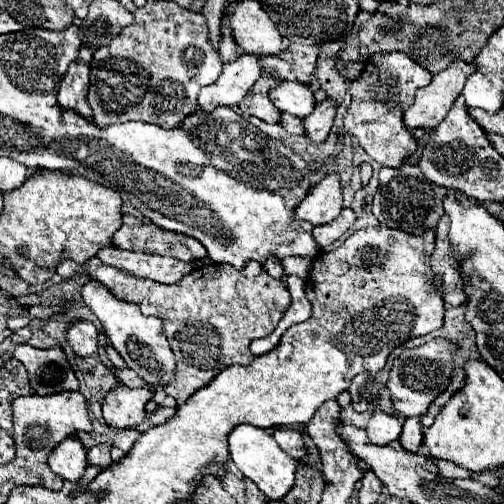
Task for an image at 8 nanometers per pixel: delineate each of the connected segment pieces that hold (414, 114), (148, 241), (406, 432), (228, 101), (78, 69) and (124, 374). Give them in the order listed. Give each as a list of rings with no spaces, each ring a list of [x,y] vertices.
[[[458,59],[448,69],[434,75],[428,87],[416,91],[414,105],[408,111],[404,111],[406,127],[408,129],[436,127],[438,121],[446,117],[446,113],[462,93],[462,87],[470,73],[474,73],[474,65]]]
[[[124,215],[124,225],[116,231],[112,241],[120,249],[148,251],[190,263],[206,257],[204,245],[200,241],[194,241],[194,237],[158,229],[158,225],[154,225],[152,221],[142,221],[130,215]]]
[[[408,417],[404,421],[404,429],[402,429],[402,437],[400,437],[400,445],[412,453],[416,453],[422,445],[422,427],[420,427],[420,419],[418,417]]]
[[[240,55],[236,61],[224,65],[222,75],[210,87],[202,87],[198,93],[198,107],[204,113],[216,107],[240,105],[244,95],[260,77],[260,55]]]
[[[82,45],[78,59],[70,65],[68,73],[64,75],[64,79],[60,83],[60,93],[58,93],[60,109],[70,109],[84,117],[92,117],[92,111],[86,103],[90,61],[92,61],[92,51],[90,51],[90,47]]]
[[[116,369],[116,373],[118,373],[118,377],[120,377],[120,381],[126,385],[126,387],[146,387],[146,389],[150,389],[150,385],[146,385],[132,369]]]

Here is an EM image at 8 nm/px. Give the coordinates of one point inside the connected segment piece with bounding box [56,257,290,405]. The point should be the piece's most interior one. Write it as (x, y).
(211, 316)

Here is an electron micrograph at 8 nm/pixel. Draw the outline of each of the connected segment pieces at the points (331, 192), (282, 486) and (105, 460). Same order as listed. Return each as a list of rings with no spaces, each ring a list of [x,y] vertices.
[[[330,173],[298,205],[296,217],[306,219],[312,225],[324,225],[334,221],[340,215],[340,211],[342,211],[340,173]]]
[[[238,425],[230,433],[230,457],[242,475],[252,479],[270,501],[280,501],[294,487],[296,473],[300,469],[300,461],[282,451],[270,433],[252,425]]]
[[[102,443],[102,445],[94,445],[92,449],[88,449],[88,463],[94,467],[102,467],[106,469],[112,459],[110,459],[110,445]]]

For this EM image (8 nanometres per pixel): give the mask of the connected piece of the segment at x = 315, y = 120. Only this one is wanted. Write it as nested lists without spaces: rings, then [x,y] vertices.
[[[324,99],[316,105],[316,109],[304,117],[304,129],[306,129],[306,137],[310,137],[314,143],[322,143],[334,123],[336,117],[336,109],[338,103],[334,99]]]

